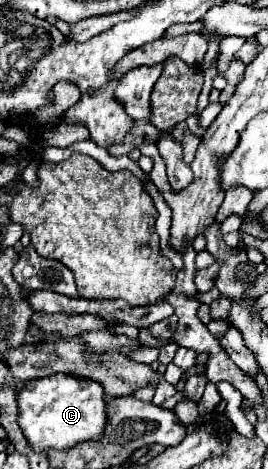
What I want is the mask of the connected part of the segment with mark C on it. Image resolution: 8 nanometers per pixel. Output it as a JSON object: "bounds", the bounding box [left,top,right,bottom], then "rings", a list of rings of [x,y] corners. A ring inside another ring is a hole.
{"bounds":[18,375,106,453],"rings":[[[50,375],[44,379],[28,381],[18,393],[20,427],[36,453],[48,449],[72,449],[86,441],[100,441],[106,431],[106,401],[104,389],[98,381],[76,375]]]}

